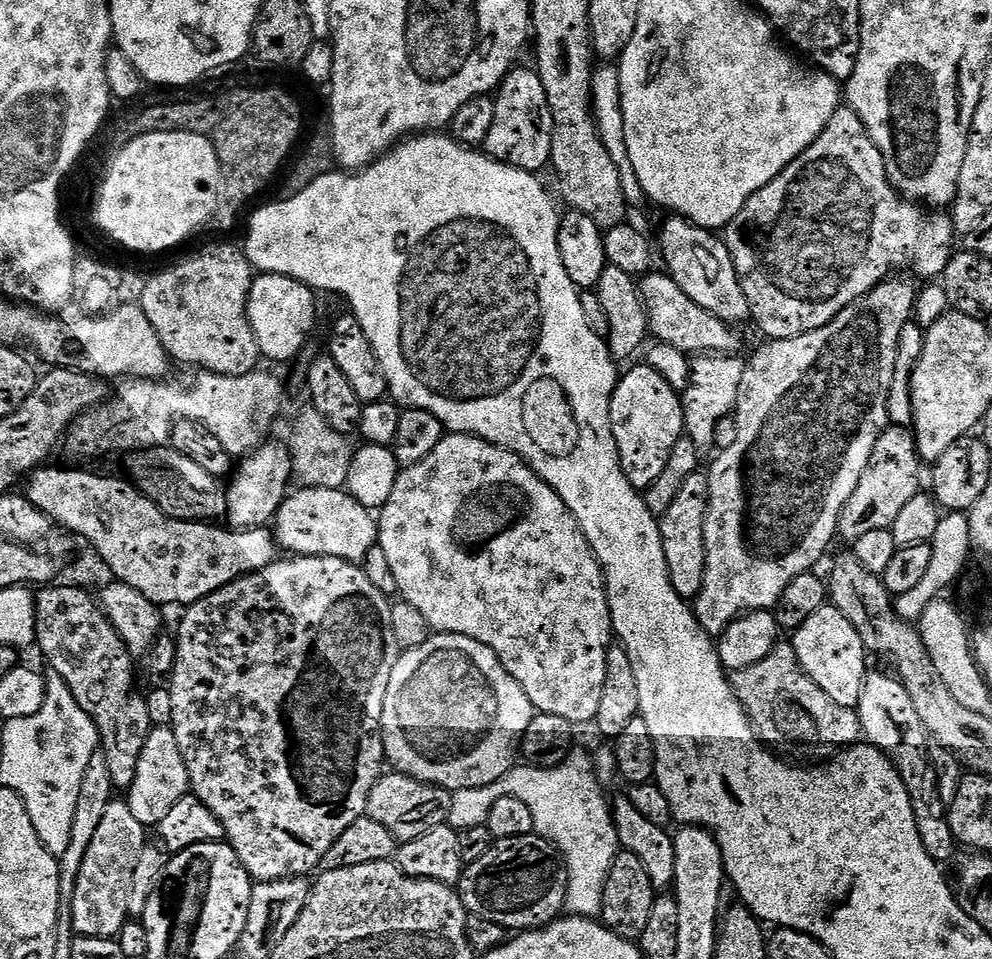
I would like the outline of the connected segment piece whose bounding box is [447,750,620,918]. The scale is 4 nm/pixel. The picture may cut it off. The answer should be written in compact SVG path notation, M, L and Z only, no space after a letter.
M576 750L553 768L516 766L490 786L453 792L447 824L459 833L485 827L490 809L501 798L518 798L518 802L526 802L530 814L534 814L536 832L558 849L568 869L564 912L569 916L599 917L604 883L620 848L620 839L612 821L609 801L600 797L600 784L592 773L591 762Z

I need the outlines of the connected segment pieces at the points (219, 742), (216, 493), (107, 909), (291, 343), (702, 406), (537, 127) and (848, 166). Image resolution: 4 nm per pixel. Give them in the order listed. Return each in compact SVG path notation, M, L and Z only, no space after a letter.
M292 556L291 558L278 558L270 566L266 566L257 572L251 572L248 576L243 576L226 586L222 586L222 590L214 590L214 594L202 598L196 604L187 605L183 612L184 617L180 620L180 633L175 633L174 636L176 641L176 665L172 668L166 687L170 694L170 703L174 706L170 727L174 738L178 738L178 750L182 750L182 762L186 762L191 795L202 801L216 815L218 822L224 828L226 842L236 852L237 858L240 859L240 865L248 871L248 875L252 877L253 881L263 882L265 880L290 880L307 877L309 875L307 872L313 871L312 873L315 873L320 868L326 850L330 850L330 846L334 846L334 842L338 842L338 838L342 838L342 833L352 823L358 822L360 816L367 813L370 790L382 775L380 767L385 767L386 764L384 735L380 733L380 723L382 722L382 706L386 706L386 686L390 686L390 670L394 670L394 662L398 655L398 649L394 642L394 630L390 630L389 597L382 595L378 590L374 590L374 586L370 586L370 578L366 578L364 569L359 563L340 558L326 558L325 556Z
M171 446L144 448L129 455L127 460L128 472L132 475L131 483L170 518L212 522L217 519L215 516L223 517L225 515L227 497L221 481L208 474L195 462L190 462L188 458L176 452Z
M113 798L110 806L106 806L106 814L90 842L90 850L86 850L86 858L82 858L82 870L78 870L78 882L74 886L72 931L76 936L111 940L119 937L124 923L129 923L130 886L134 882L138 854L142 854L146 846L144 832L146 826L134 818L123 799Z
M260 274L253 279L252 289L248 295L248 321L254 330L254 338L260 347L261 357L267 360L292 360L304 348L312 327L316 324L317 293L302 282L289 276L278 274Z
M705 354L691 361L688 385L682 391L686 439L699 450L711 449L718 422L731 417L736 407L738 386L742 386L745 361L732 354Z
M513 67L504 78L495 97L494 126L482 145L483 151L499 164L540 174L552 159L552 115L542 78L531 67Z
M847 106L837 108L834 118L830 118L826 130L822 130L822 134L818 134L816 141L798 159L785 166L767 186L755 192L746 202L743 210L722 230L722 243L728 247L728 253L734 262L734 270L738 274L740 285L746 294L746 302L750 306L751 323L753 325L756 323L760 327L761 334L768 340L798 338L802 334L826 326L839 312L846 310L846 306L850 306L855 300L883 284L893 274L903 273L900 272L903 268L912 268L913 274L921 276L924 282L943 277L946 266L954 255L954 247L952 248L953 221L947 215L927 220L926 217L919 216L912 208L915 207L909 201L901 198L888 181L882 154L868 137L868 131L862 126L862 122L857 118L855 112Z

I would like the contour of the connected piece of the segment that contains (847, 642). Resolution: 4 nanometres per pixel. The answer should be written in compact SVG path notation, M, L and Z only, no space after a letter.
M831 606L818 609L794 632L790 643L809 680L818 685L838 707L855 709L862 694L864 679L870 672L869 657L858 630L854 630L854 626L850 626L846 618L842 618L839 610Z

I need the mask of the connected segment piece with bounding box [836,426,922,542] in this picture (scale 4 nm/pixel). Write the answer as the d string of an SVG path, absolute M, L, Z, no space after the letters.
M907 427L885 428L878 442L874 442L874 454L870 454L870 462L866 462L866 470L862 470L862 478L858 478L858 486L838 518L839 539L855 542L864 534L891 529L906 502L921 491L920 467L922 461L916 455L915 435Z

